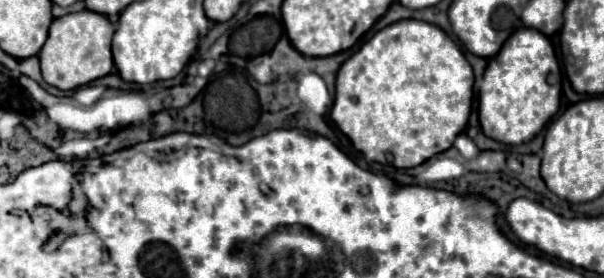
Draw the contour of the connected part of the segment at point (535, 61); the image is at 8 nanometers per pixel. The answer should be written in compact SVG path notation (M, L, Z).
M523 27L505 45L499 55L491 57L482 81L476 81L473 92L479 100L479 123L487 137L497 143L521 145L531 141L548 126L561 104L561 73L553 45L537 29Z

